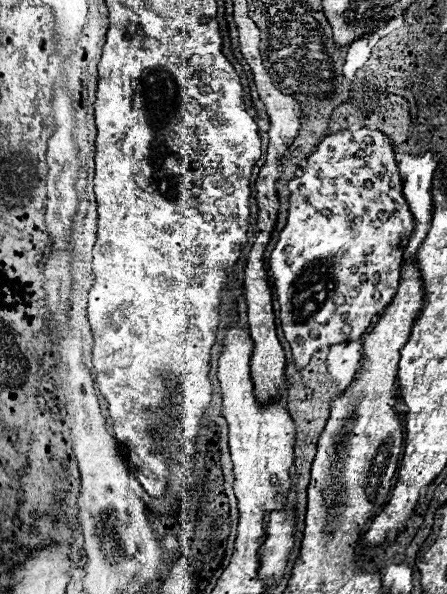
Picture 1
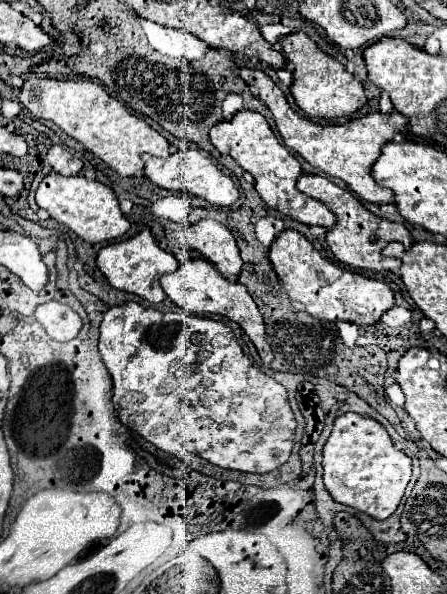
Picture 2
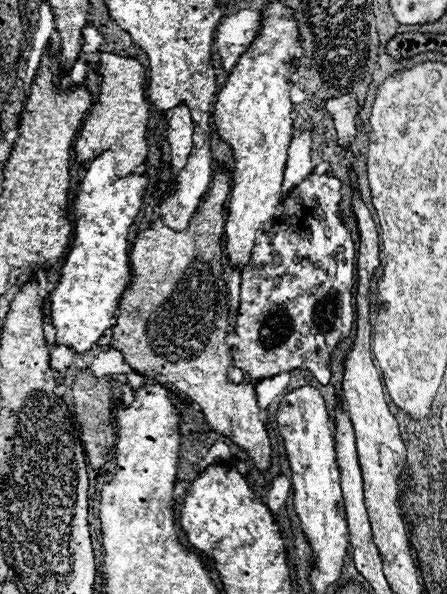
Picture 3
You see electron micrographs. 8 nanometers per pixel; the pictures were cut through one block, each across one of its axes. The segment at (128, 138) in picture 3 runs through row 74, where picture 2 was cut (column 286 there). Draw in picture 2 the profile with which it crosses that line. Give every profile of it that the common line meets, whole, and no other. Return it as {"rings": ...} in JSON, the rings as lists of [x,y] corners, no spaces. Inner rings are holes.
{"rings":[[[240,68],[240,78],[250,86],[250,92],[260,98],[268,110],[274,116],[276,128],[284,140],[284,144],[288,148],[292,148],[294,152],[298,152],[308,164],[312,164],[314,168],[326,172],[332,178],[340,178],[346,182],[346,186],[360,196],[362,200],[374,202],[374,204],[392,204],[394,202],[394,194],[390,190],[382,190],[382,186],[378,186],[372,176],[372,164],[378,160],[382,146],[394,138],[396,132],[400,132],[402,124],[408,126],[408,118],[398,114],[398,112],[390,112],[390,114],[382,114],[382,112],[370,112],[362,118],[344,122],[344,124],[314,124],[312,120],[298,116],[298,112],[294,112],[290,108],[290,104],[286,102],[282,90],[274,84],[274,80],[270,80],[268,74],[264,74],[262,70],[256,68]]]}

